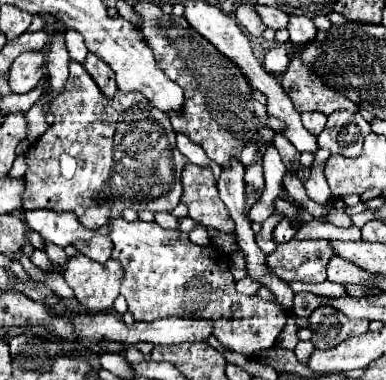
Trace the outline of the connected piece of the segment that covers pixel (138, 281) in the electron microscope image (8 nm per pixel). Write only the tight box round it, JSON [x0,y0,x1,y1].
[111,217,285,359]

